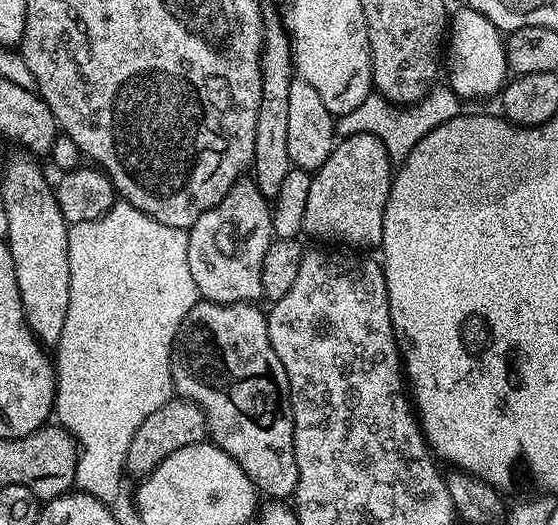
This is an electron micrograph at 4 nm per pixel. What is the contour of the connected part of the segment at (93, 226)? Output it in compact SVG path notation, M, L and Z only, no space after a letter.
M119 200L109 208L108 213L88 222L70 225L68 232L68 266L71 270L71 290L67 298L67 322L63 326L63 334L55 346L55 371L57 374L57 398L55 401L55 420L60 427L68 430L77 441L78 454L75 466L75 484L80 491L94 496L104 504L112 505L113 499L121 492L121 476L126 475L125 455L131 446L131 438L135 438L135 430L143 426L143 418L155 414L159 406L163 406L174 395L171 378L171 350L173 339L177 336L179 326L186 314L199 303L195 278L191 278L191 266L188 266L187 242L189 233L179 227L164 226L137 207Z

